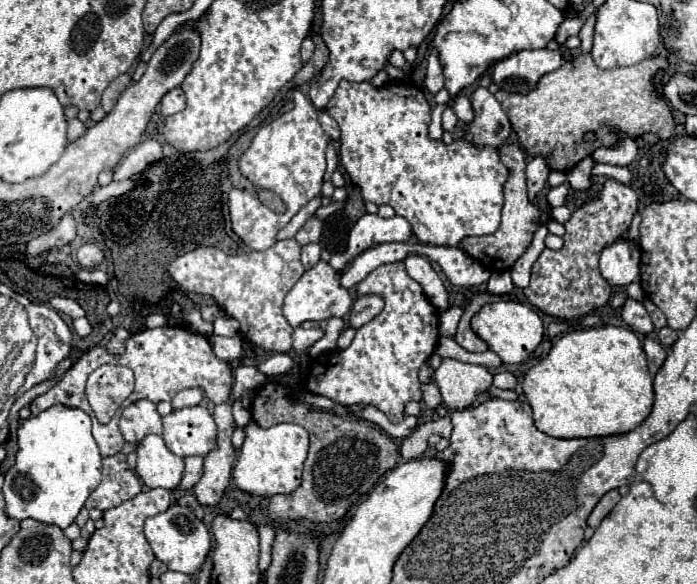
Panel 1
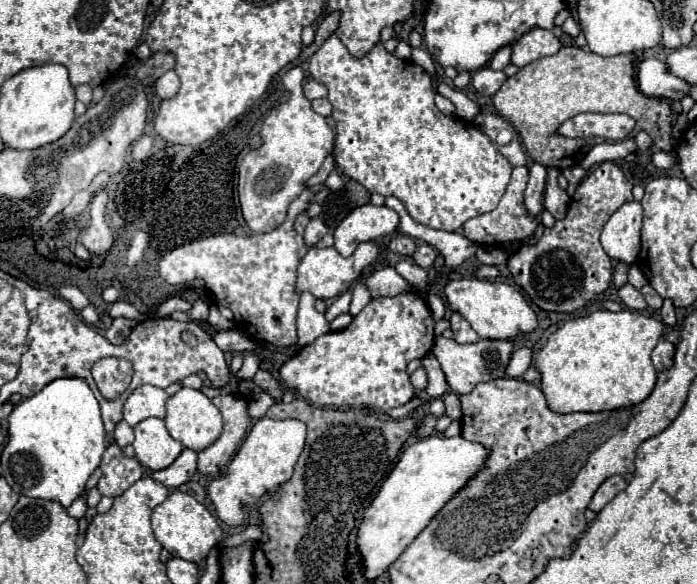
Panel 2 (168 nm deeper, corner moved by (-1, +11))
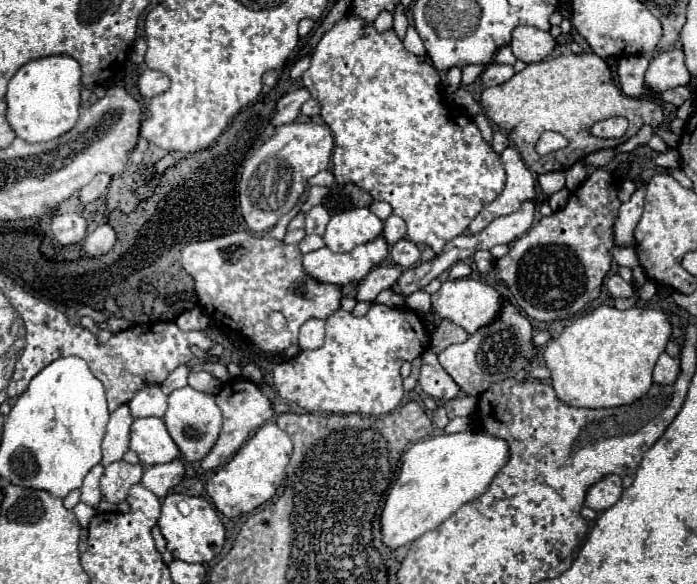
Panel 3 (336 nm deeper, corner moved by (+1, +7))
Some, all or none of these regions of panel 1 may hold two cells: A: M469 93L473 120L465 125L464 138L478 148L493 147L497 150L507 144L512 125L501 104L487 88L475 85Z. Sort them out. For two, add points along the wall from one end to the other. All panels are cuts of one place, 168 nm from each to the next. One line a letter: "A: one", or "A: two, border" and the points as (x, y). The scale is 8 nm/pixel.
A: one

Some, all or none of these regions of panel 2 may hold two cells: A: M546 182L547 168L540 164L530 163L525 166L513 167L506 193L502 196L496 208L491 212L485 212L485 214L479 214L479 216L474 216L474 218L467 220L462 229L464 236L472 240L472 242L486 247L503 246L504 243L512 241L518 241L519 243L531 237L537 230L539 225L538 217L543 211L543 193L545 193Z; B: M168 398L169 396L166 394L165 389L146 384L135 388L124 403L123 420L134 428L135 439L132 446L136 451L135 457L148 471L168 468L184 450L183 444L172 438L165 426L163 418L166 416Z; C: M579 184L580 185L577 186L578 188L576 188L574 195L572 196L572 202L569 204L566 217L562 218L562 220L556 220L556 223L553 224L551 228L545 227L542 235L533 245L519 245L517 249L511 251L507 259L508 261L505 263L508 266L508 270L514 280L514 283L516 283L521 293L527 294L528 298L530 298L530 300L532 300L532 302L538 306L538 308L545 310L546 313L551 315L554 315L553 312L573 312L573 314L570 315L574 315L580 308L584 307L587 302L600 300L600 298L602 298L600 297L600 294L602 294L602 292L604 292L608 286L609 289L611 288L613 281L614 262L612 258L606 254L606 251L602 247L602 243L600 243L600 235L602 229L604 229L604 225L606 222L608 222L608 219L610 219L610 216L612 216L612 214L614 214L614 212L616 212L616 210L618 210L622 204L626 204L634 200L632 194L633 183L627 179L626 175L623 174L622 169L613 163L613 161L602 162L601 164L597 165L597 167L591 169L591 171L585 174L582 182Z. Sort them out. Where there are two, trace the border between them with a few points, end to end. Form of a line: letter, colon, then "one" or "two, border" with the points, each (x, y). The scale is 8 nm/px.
A: two, border (528, 165), (528, 178), (523, 191), (523, 205), (529, 215), (537, 218)
B: two, border (162, 419), (150, 416), (142, 419), (133, 427)
C: one

